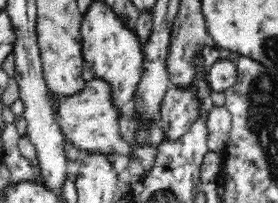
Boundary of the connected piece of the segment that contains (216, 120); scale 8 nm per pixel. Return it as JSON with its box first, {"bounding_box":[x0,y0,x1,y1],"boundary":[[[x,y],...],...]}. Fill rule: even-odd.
{"bounding_box":[204,107,233,154],"boundary":[[[213,107],[204,120],[206,128],[206,141],[208,150],[224,154],[227,142],[229,142],[231,127],[233,124],[232,114],[227,107]]]}

